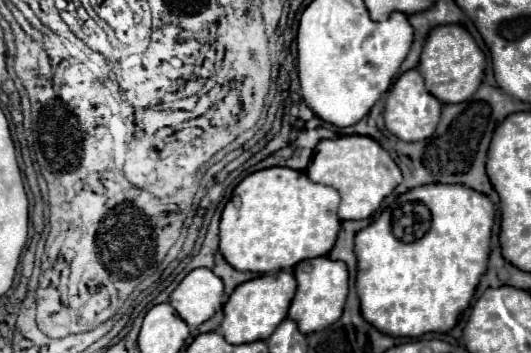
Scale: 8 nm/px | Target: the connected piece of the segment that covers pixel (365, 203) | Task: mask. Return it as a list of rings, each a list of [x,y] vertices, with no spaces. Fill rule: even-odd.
[[[362,135],[320,141],[306,175],[310,181],[330,185],[342,195],[342,205],[338,209],[342,221],[368,219],[380,207],[384,197],[388,197],[394,187],[402,183],[402,173],[388,151],[382,149],[374,139]]]

